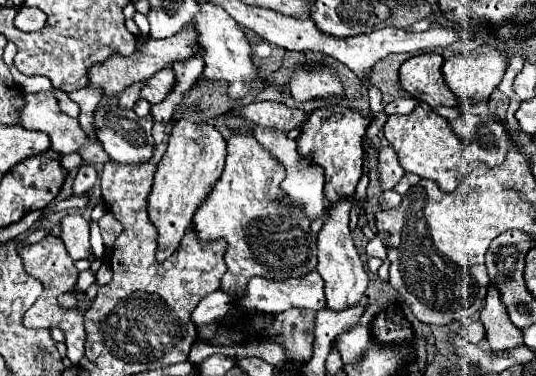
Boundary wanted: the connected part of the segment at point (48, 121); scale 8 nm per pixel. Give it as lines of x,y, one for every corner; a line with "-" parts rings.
41,91
41,93
23,93
21,95
25,105
21,107
21,127
25,129
35,129
35,131
43,131
49,135
51,139
51,149
67,155
67,153
81,153
83,161
87,163
105,163
109,161
107,153
103,151
103,147
95,141
87,141
87,135
83,133
83,129
79,127
79,121
77,119
71,119
69,115
65,115
59,105
57,105
57,99
53,97
53,93
47,93
47,91

